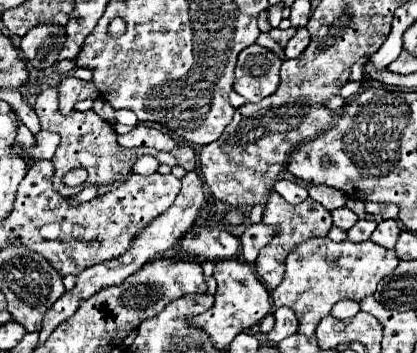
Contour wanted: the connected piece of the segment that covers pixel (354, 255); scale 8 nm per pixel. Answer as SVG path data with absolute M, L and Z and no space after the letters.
M315 237L299 245L293 253L287 255L285 277L281 285L273 291L275 307L291 307L299 317L299 333L311 337L317 329L317 323L329 315L331 307L341 299L361 301L367 295L373 295L377 283L387 277L399 259L393 249L375 245L373 241L335 243L329 237Z

